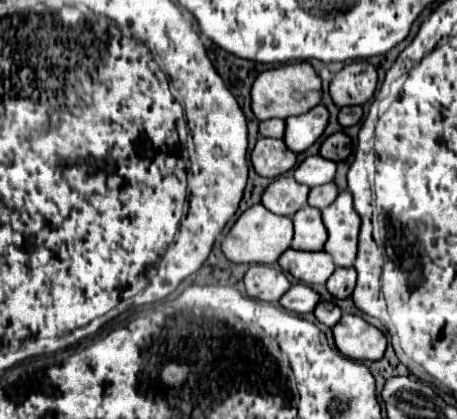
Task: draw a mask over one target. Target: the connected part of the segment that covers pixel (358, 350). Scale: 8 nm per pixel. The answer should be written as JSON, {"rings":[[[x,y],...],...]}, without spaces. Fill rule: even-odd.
{"rings":[[[342,315],[332,327],[338,351],[358,361],[378,361],[386,351],[386,337],[380,329],[372,327],[358,315]]]}

